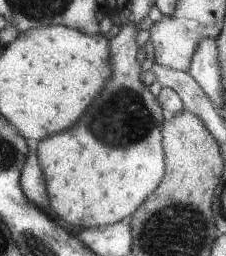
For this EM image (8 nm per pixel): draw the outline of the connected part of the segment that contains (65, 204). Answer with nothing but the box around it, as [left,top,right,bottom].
[37,22,167,228]

